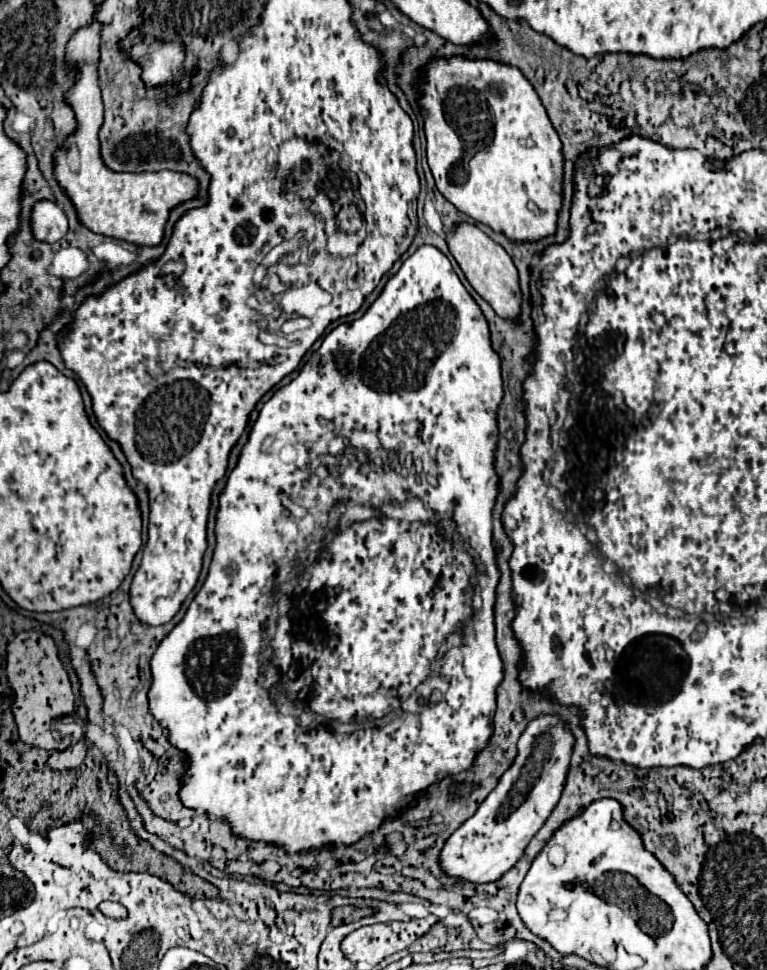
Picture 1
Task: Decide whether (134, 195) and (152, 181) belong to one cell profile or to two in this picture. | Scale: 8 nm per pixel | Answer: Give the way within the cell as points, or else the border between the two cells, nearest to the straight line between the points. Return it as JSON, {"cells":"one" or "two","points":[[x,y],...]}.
{"cells":"one","points":[[142,187]]}

